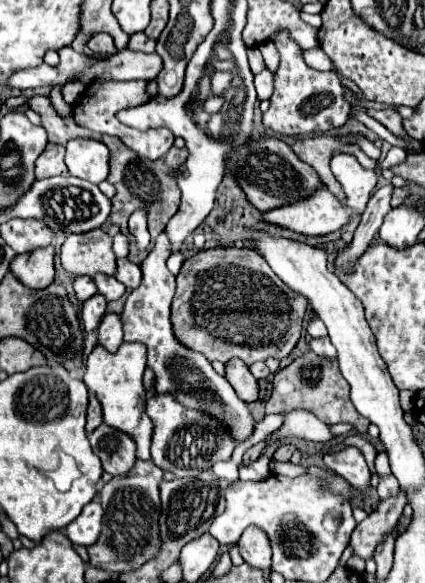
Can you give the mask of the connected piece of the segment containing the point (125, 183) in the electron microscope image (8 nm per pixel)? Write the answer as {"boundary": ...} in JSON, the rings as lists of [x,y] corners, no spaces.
{"boundary":[[[101,135],[99,141],[103,141],[109,149],[111,149],[111,171],[107,181],[115,187],[115,195],[111,199],[113,209],[111,209],[111,223],[117,225],[121,229],[121,233],[130,237],[128,230],[128,220],[133,211],[137,211],[139,207],[143,207],[147,211],[149,217],[149,233],[153,239],[152,245],[155,243],[155,237],[165,229],[167,221],[177,213],[179,209],[179,189],[177,189],[177,181],[173,177],[173,171],[185,163],[187,159],[187,149],[177,149],[173,147],[165,157],[157,159],[157,161],[147,161],[147,159],[139,159],[131,149],[127,149],[119,139],[111,137],[111,135]]]}

